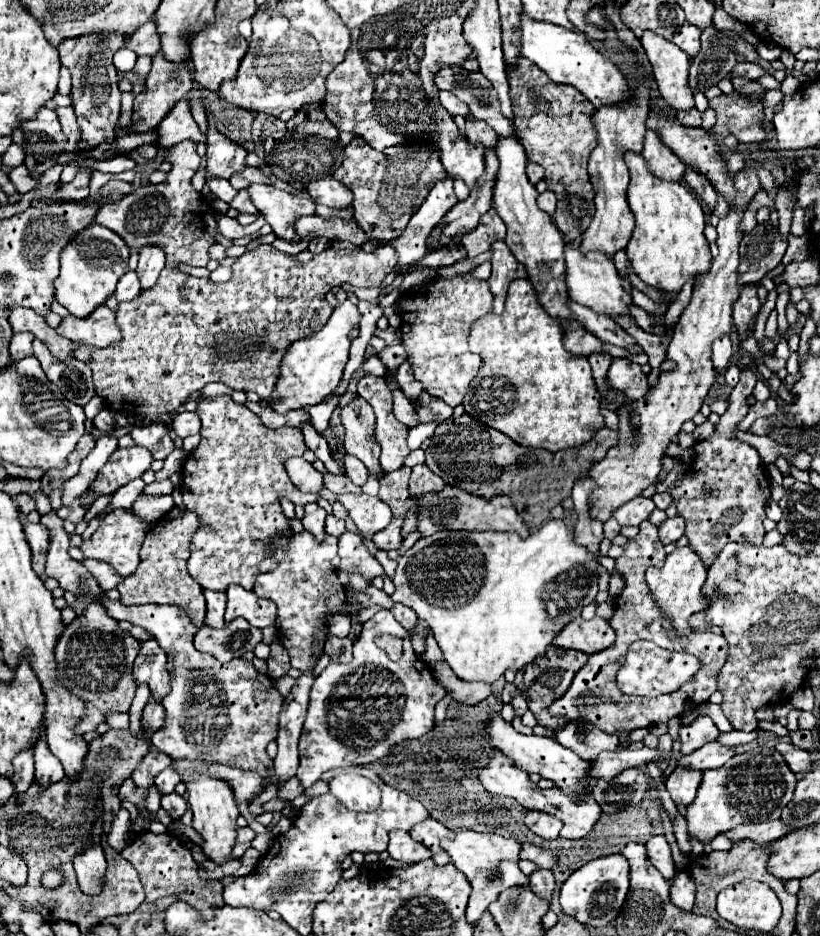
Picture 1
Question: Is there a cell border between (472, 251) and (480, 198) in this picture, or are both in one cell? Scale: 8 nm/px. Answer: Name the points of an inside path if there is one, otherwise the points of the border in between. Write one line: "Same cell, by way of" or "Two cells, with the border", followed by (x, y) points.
Two cells, with the border (459, 243), (461, 237), (473, 231), (479, 225), (481, 217), (487, 211), (494, 208)

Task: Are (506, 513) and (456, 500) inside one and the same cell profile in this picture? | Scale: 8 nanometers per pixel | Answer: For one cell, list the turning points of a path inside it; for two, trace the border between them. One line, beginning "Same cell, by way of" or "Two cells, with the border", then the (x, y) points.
Same cell, by way of (480, 517)

